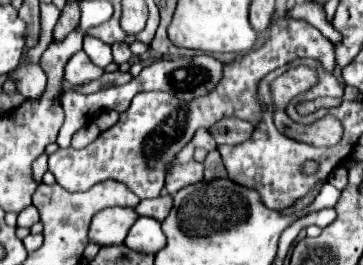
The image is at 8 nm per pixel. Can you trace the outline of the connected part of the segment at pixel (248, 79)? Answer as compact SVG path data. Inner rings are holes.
M280 16L272 22L270 36L260 48L234 58L230 64L224 64L224 78L208 96L182 102L176 100L176 96L170 96L170 92L140 92L132 106L120 114L120 120L112 128L100 132L92 144L82 150L58 148L48 160L50 172L68 192L86 192L98 182L118 180L126 184L138 198L156 198L164 188L166 164L194 138L198 128L210 130L224 116L236 116L258 124L262 116L262 104L258 102L260 80L278 66L306 56L316 58L328 72L332 72L336 66L334 44L324 38L320 30L316 30L306 20Z

